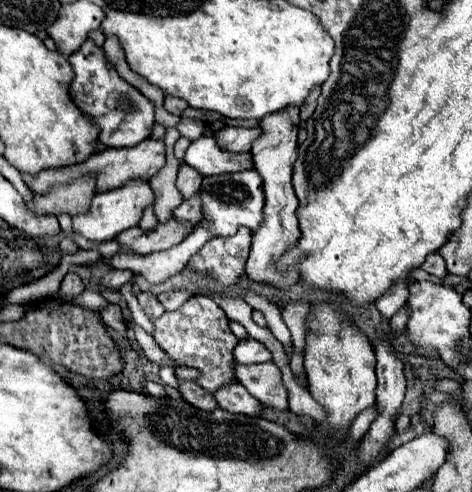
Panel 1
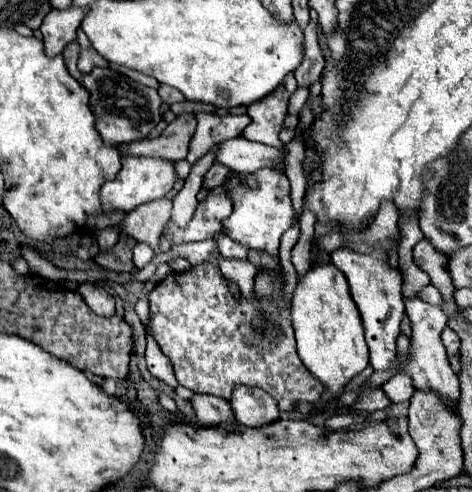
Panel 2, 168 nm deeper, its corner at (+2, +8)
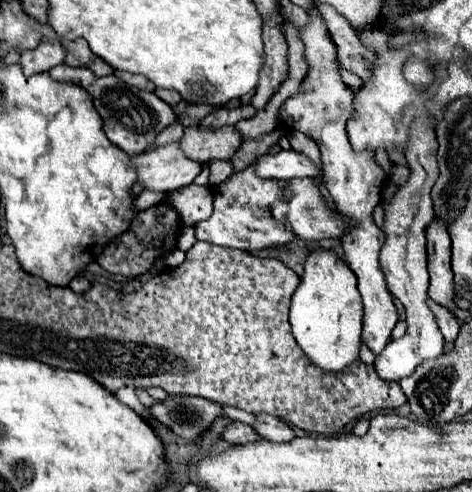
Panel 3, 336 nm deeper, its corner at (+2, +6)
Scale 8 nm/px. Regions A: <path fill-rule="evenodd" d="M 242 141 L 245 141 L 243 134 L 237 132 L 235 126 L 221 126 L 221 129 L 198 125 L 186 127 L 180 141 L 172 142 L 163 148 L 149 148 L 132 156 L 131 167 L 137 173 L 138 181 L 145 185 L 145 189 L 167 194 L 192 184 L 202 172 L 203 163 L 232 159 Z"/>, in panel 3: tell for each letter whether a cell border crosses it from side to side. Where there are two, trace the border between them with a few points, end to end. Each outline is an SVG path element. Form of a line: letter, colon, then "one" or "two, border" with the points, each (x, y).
A: two, border (180, 141), (182, 151), (188, 157), (202, 163)

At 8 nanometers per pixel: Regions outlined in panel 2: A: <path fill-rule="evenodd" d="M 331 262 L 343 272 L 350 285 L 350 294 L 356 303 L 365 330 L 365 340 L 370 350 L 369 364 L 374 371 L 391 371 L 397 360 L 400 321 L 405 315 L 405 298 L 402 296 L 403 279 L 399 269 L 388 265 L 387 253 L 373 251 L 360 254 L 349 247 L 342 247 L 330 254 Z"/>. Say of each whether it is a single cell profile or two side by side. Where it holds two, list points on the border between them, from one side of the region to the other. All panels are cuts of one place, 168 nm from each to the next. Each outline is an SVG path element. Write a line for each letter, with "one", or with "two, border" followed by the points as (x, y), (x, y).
A: one

